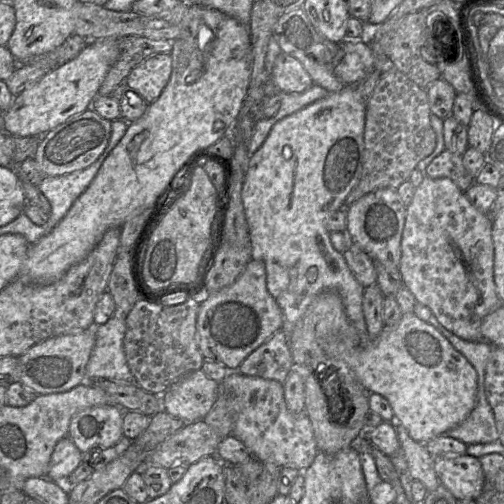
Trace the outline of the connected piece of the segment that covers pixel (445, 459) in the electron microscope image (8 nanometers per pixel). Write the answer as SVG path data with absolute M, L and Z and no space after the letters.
M445 455L434 458L439 482L458 500L476 500L483 489L484 474L478 458Z

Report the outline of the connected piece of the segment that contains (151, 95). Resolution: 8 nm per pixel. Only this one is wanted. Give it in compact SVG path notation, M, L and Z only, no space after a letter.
M170 53L156 54L137 65L124 83L150 104L160 97L170 79L171 71Z

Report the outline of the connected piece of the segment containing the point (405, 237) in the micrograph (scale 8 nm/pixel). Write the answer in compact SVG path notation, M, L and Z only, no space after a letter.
M424 174L423 181L415 188L413 199L406 207L406 216L401 238L401 258L399 264L399 273L403 284L414 296L417 303L427 307L436 317L437 321L445 329L457 337L472 342L482 340L480 326L483 318L503 306L500 297L497 294L493 278L494 246L492 241L492 220L491 218L476 209L466 194L462 192L455 183L449 178L430 178Z

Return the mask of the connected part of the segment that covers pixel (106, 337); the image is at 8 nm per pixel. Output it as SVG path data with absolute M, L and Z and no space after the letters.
M116 308L113 316L105 324L95 325L96 341L86 366L86 381L108 379L118 384L135 384L124 351L126 319L127 314Z

